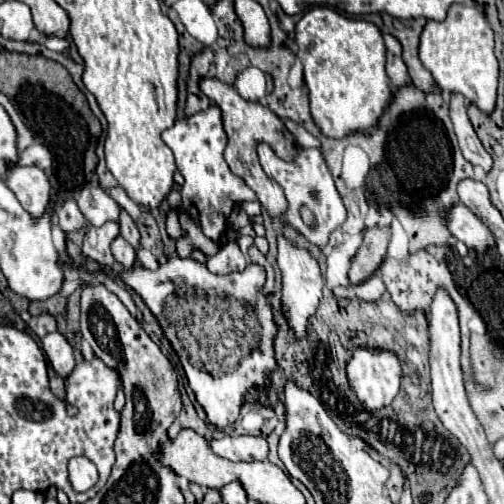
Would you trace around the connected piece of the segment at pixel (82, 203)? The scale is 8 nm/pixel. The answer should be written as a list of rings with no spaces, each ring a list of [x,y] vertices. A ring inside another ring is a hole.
[[[87,185],[79,191],[79,195],[75,195],[75,199],[79,211],[91,225],[101,227],[107,221],[119,221],[119,205],[107,195],[105,189]]]

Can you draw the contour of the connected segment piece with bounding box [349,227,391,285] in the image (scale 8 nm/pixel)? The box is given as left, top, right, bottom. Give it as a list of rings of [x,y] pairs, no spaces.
[[[373,227],[363,233],[363,243],[349,269],[349,283],[353,283],[353,285],[363,283],[367,277],[371,277],[375,273],[375,269],[379,267],[379,263],[383,261],[385,253],[387,253],[389,239],[391,239],[389,227],[383,227],[383,229]]]

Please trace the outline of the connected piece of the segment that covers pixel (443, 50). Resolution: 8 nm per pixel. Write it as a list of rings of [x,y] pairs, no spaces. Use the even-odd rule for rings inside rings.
[[[453,5],[451,9],[449,9],[449,13],[447,13],[447,19],[445,21],[441,21],[441,23],[437,23],[437,21],[427,21],[427,25],[425,25],[425,29],[423,29],[423,33],[421,33],[421,47],[419,47],[419,59],[421,59],[421,63],[423,63],[423,67],[433,75],[433,79],[435,79],[435,85],[441,89],[441,91],[447,91],[447,93],[461,93],[471,105],[475,105],[477,109],[481,109],[485,115],[491,115],[493,113],[493,109],[495,109],[495,101],[497,101],[497,83],[499,83],[499,63],[497,63],[497,57],[495,57],[495,51],[493,51],[493,31],[491,31],[491,27],[489,27],[489,23],[487,23],[487,19],[485,19],[485,13],[479,9],[479,7],[475,7],[475,5]]]

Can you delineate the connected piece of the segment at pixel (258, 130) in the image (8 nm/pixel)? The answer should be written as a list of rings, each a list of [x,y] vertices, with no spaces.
[[[201,79],[201,91],[213,103],[217,103],[217,107],[223,113],[223,125],[225,125],[225,131],[227,131],[227,137],[229,137],[229,145],[225,149],[225,161],[227,161],[229,169],[255,191],[261,207],[267,211],[269,217],[283,219],[283,215],[287,211],[287,199],[283,195],[283,189],[275,181],[271,181],[265,175],[265,171],[261,169],[259,157],[257,157],[257,145],[267,143],[279,159],[293,161],[299,153],[299,145],[297,145],[295,135],[285,127],[285,123],[273,111],[265,109],[261,103],[245,101],[241,95],[237,95],[237,91],[231,85],[225,85],[217,79]]]

